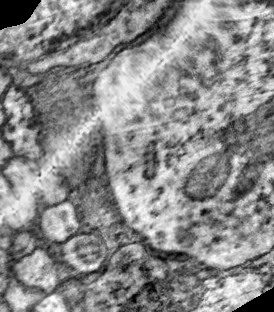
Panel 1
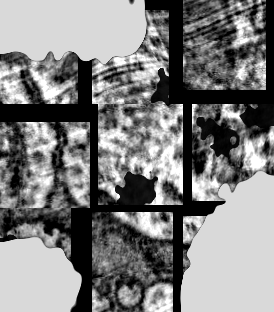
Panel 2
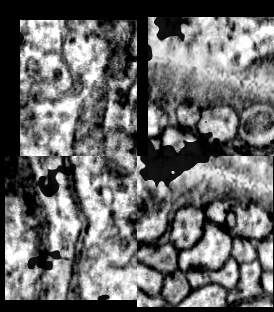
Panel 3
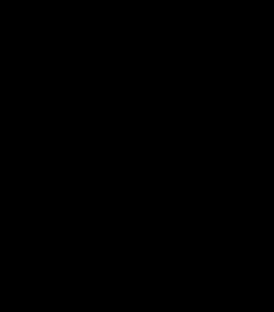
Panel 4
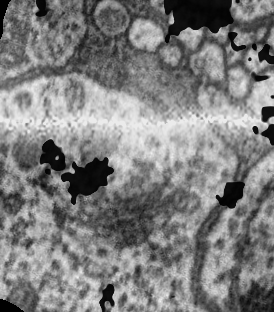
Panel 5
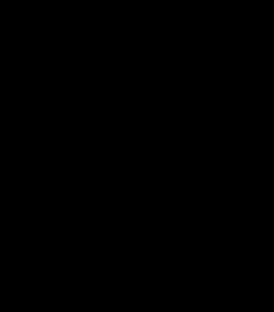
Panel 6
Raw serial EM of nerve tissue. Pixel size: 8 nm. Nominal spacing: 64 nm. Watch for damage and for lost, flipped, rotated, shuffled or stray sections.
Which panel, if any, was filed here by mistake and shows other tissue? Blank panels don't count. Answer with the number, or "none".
none

